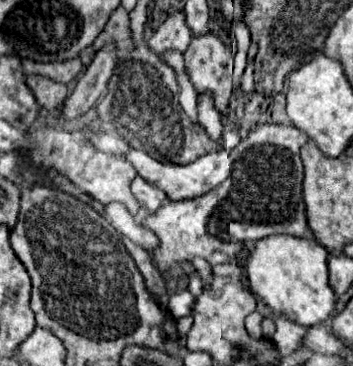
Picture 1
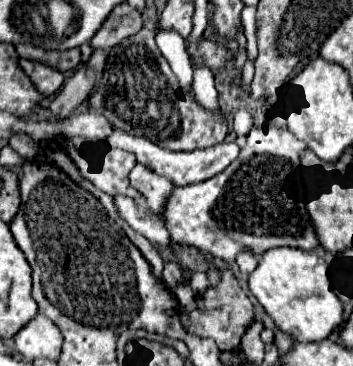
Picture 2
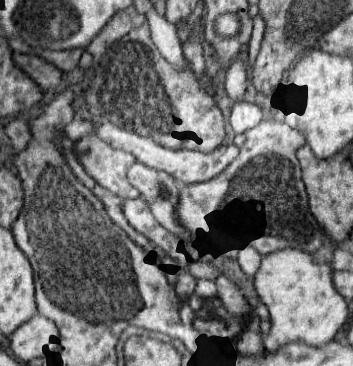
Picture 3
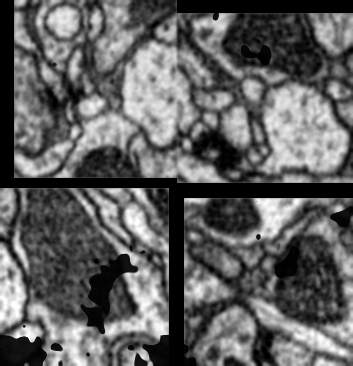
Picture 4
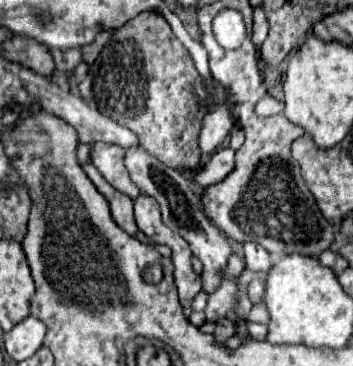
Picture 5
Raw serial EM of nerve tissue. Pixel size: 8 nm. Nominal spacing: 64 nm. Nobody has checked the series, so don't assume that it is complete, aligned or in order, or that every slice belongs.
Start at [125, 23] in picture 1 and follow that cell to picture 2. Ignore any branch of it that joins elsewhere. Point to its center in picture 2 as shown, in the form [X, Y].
[124, 22]

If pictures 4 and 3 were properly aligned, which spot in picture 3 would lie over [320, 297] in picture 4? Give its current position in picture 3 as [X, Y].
[136, 100]

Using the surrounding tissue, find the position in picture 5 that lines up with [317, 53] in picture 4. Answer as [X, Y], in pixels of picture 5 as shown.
[317, 223]

